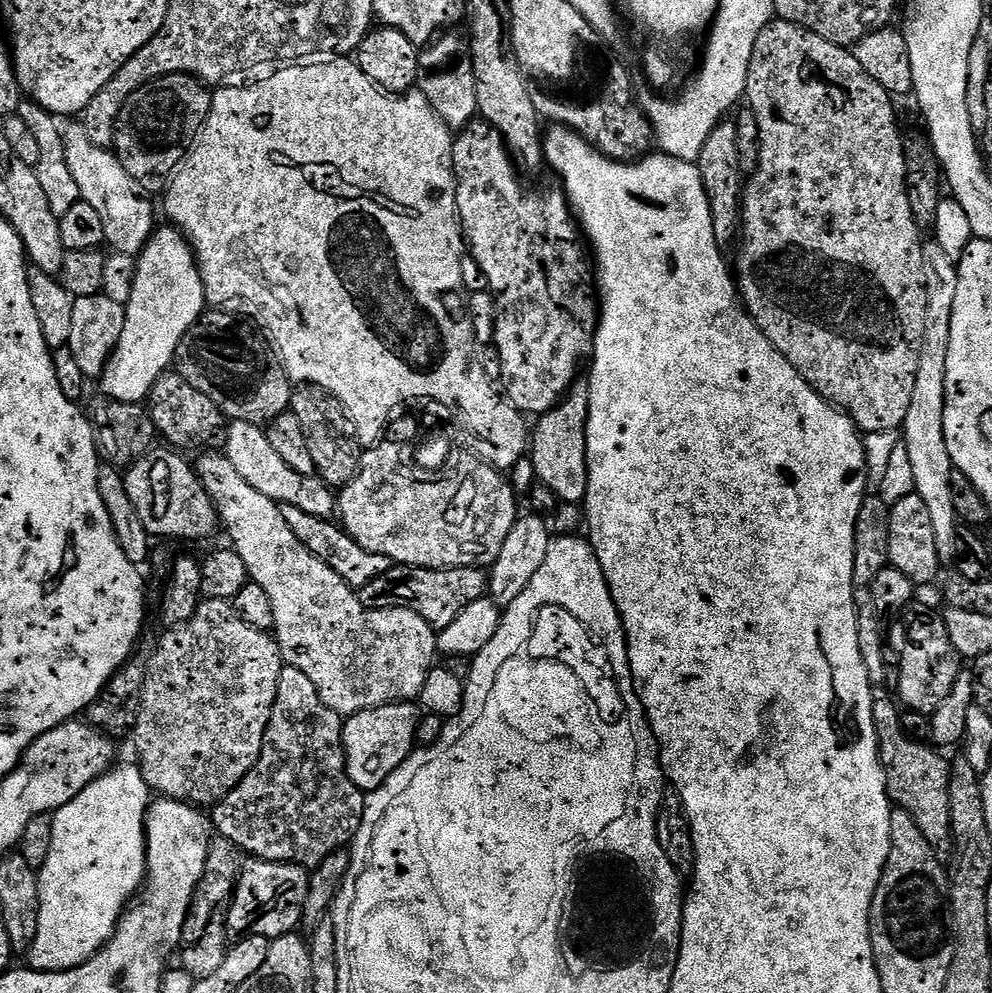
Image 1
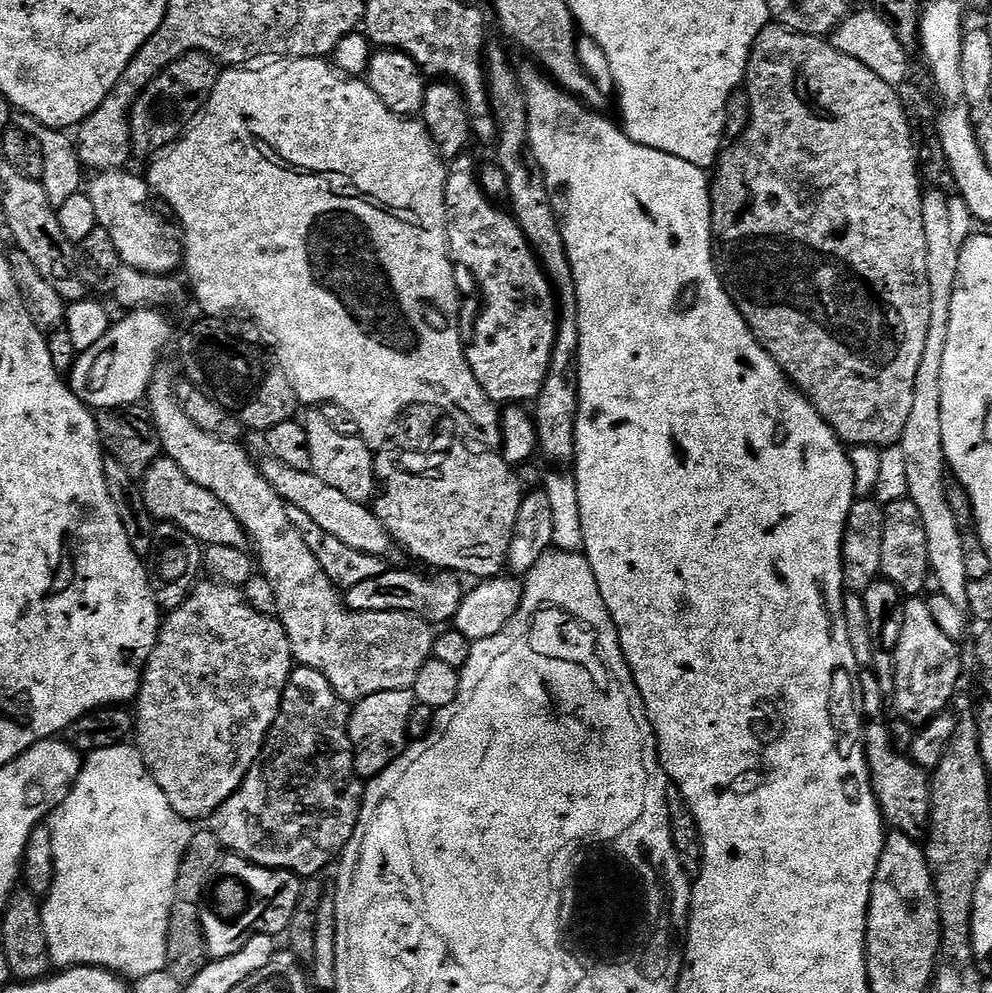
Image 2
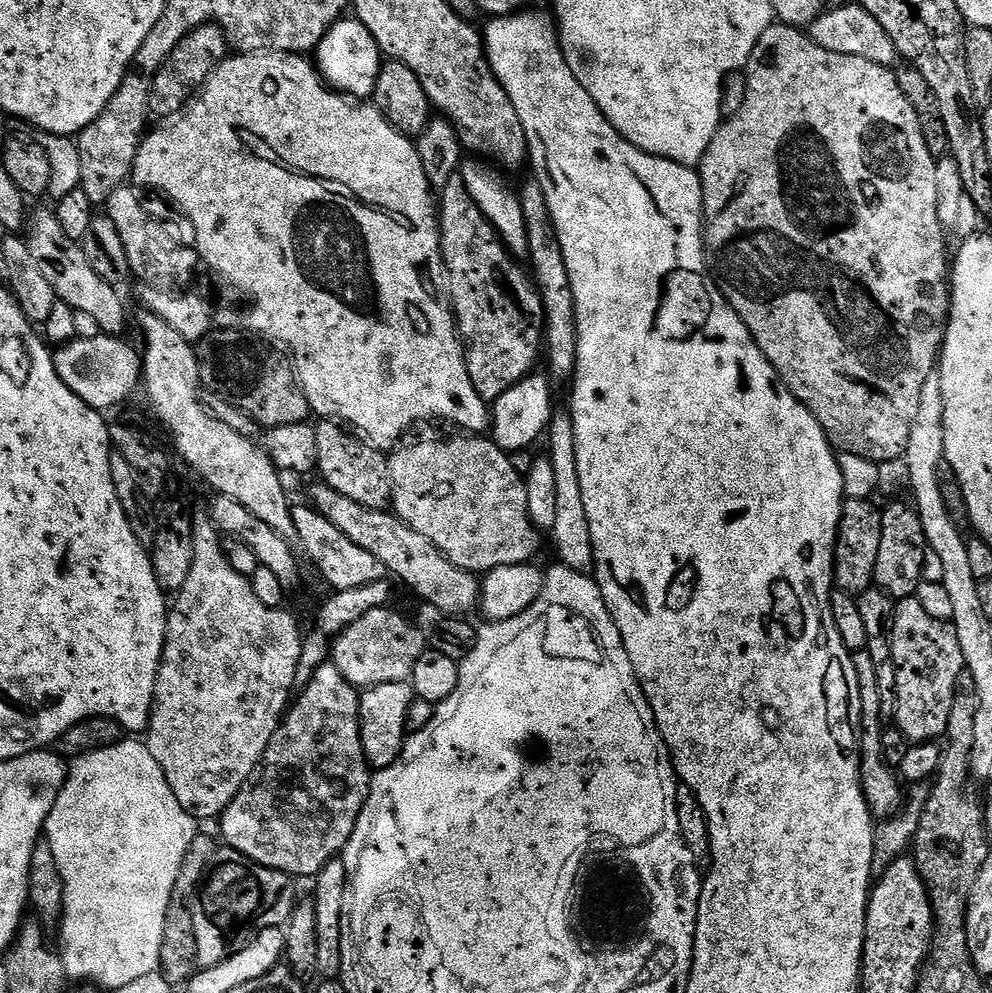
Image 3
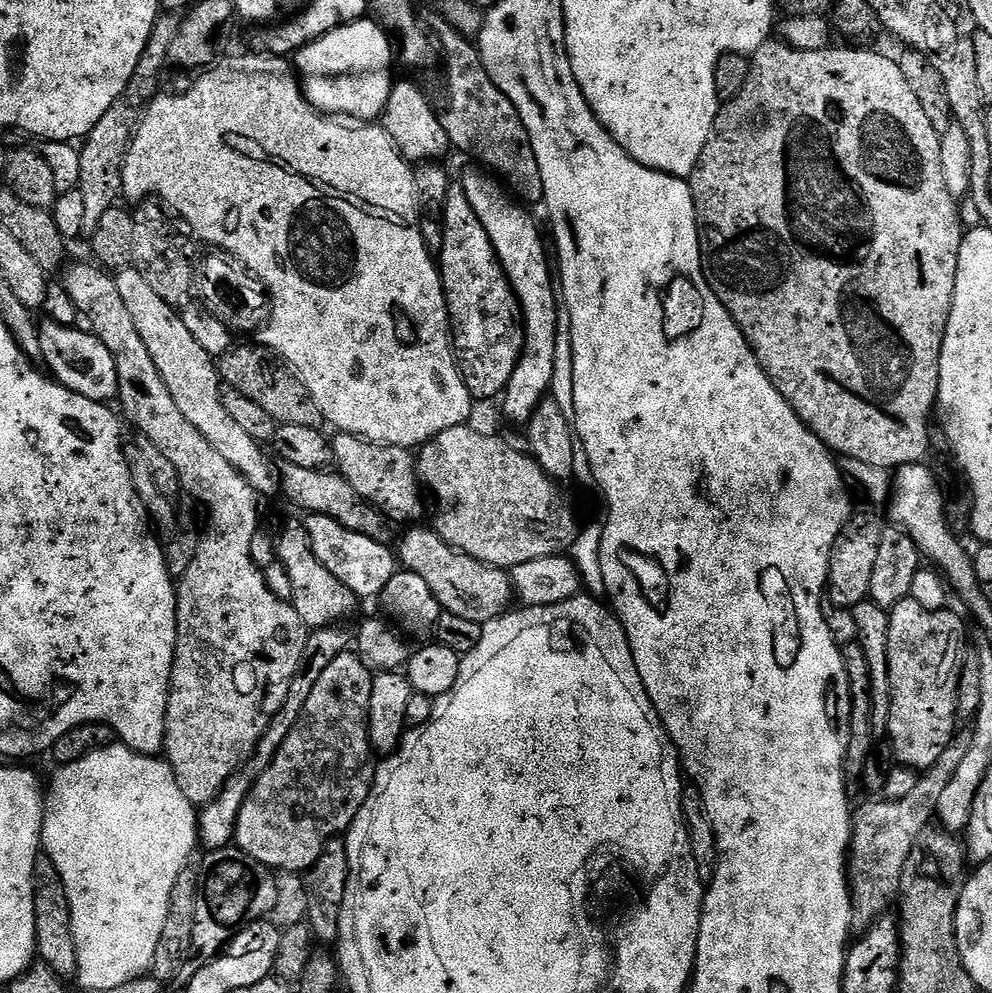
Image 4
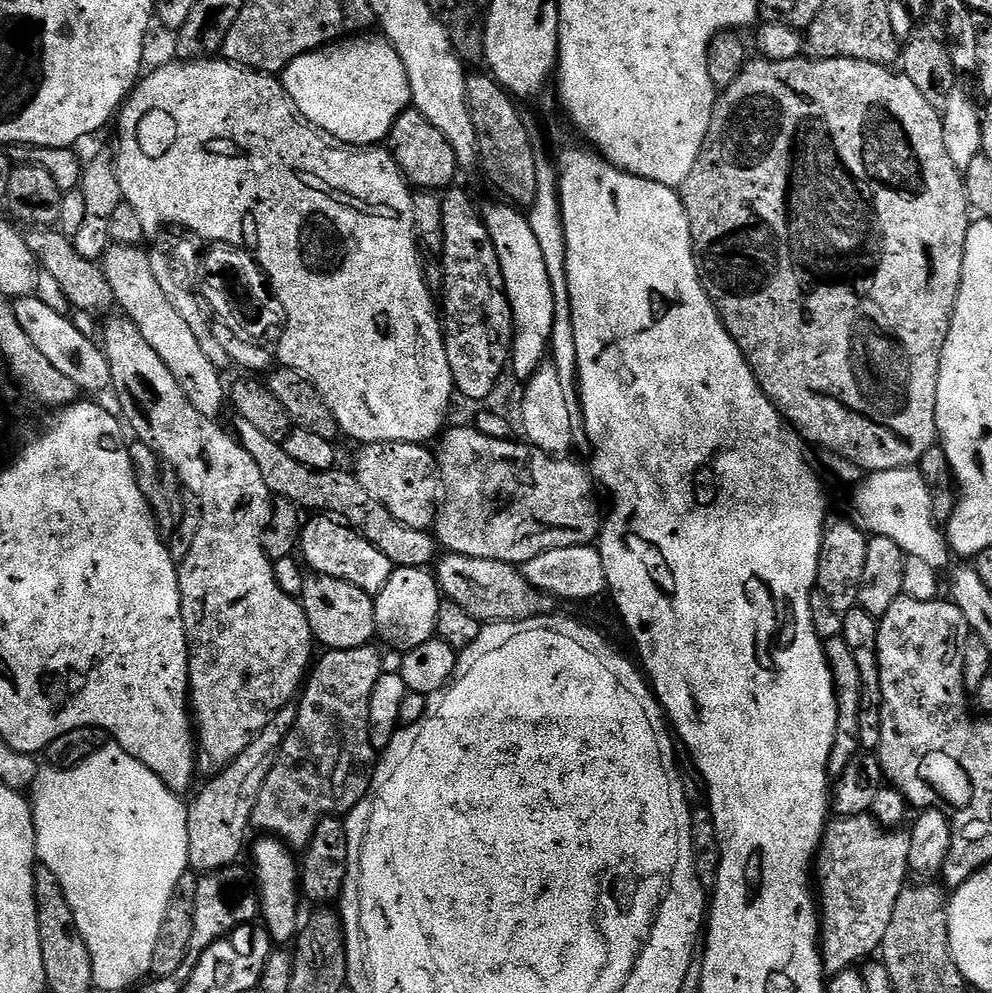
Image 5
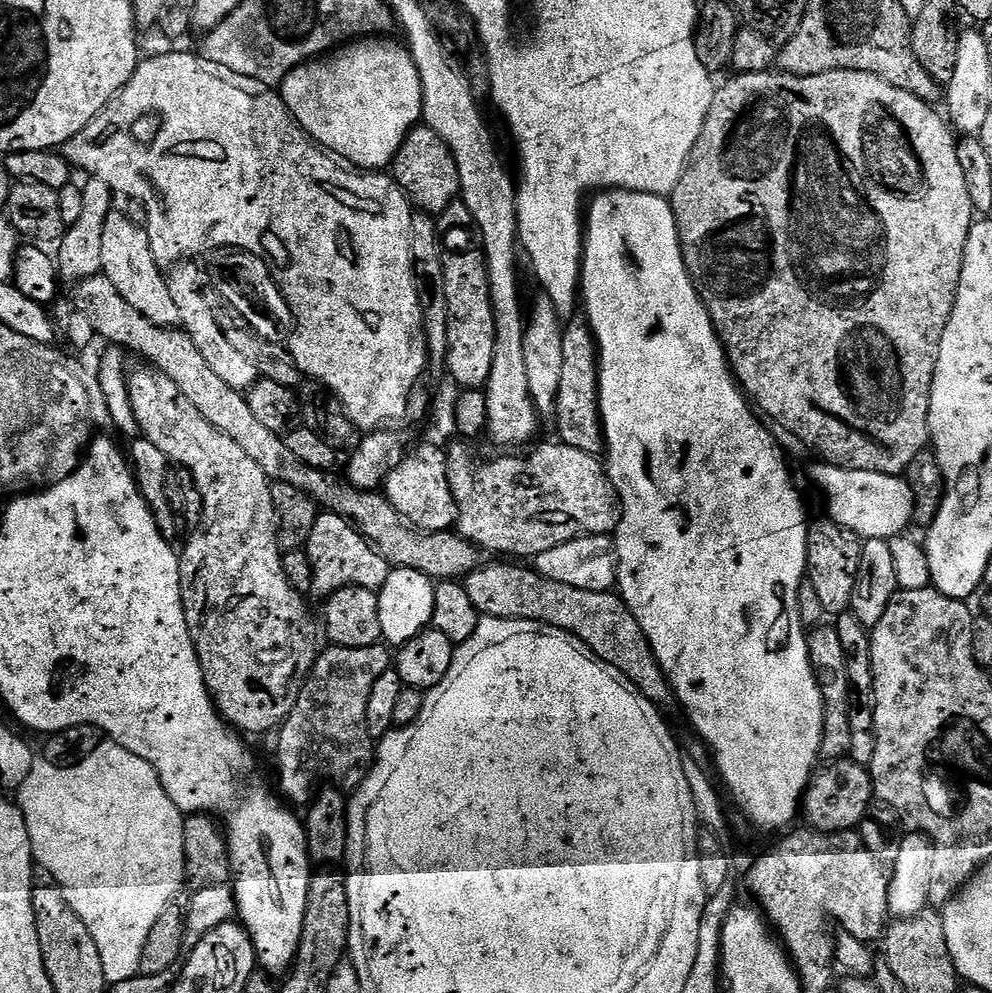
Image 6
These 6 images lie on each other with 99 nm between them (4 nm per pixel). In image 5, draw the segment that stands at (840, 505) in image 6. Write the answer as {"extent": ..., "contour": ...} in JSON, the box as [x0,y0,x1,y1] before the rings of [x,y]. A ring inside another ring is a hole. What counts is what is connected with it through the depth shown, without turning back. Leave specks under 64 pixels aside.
{"extent":[855,467,950,570],"contour":[[[915,467],[873,472],[855,489],[856,516],[865,533],[894,538],[905,557],[922,558],[922,562],[944,570],[950,549],[941,525],[932,516],[932,493]]]}

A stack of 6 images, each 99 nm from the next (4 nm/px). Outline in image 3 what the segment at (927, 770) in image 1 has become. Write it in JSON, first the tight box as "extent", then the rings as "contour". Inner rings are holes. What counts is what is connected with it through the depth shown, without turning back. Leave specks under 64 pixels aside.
{"extent":[853,650,906,818],"contour":[[[867,650],[853,652],[854,670],[858,674],[858,690],[860,691],[860,715],[858,717],[858,747],[860,749],[860,785],[862,794],[868,803],[873,817],[891,818],[899,815],[906,801],[906,788],[897,769],[888,763],[882,746],[882,721],[880,707],[882,694],[878,690],[878,670],[874,666],[874,658],[870,658]]]}

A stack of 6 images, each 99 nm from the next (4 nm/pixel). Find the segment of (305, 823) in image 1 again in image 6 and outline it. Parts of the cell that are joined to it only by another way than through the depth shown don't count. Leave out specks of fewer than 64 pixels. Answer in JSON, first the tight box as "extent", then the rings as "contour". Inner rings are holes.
{"extent":[278,643,393,805],"contour":[[[383,643],[365,648],[328,646],[317,655],[290,714],[278,729],[278,792],[289,805],[307,805],[325,782],[344,790],[355,790],[370,771],[374,763],[374,741],[366,730],[366,705],[374,682],[378,682],[393,663],[393,653],[387,650]]]}

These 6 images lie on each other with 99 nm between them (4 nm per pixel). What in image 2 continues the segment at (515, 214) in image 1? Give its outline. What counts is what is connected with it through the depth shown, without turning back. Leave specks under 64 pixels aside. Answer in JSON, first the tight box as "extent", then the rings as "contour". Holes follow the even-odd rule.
{"extent":[446,155,558,406],"contour":[[[471,155],[459,156],[447,165],[446,210],[448,211],[448,251],[453,261],[461,269],[465,268],[476,279],[480,287],[480,296],[484,305],[480,308],[480,317],[476,320],[476,329],[470,332],[467,345],[468,361],[478,378],[478,384],[497,406],[520,406],[525,402],[535,401],[542,390],[550,362],[554,354],[556,341],[556,322],[558,305],[552,283],[544,273],[544,267],[530,246],[522,226],[518,224],[511,211],[499,208],[497,201],[485,192],[480,185],[478,164],[471,160]]]}

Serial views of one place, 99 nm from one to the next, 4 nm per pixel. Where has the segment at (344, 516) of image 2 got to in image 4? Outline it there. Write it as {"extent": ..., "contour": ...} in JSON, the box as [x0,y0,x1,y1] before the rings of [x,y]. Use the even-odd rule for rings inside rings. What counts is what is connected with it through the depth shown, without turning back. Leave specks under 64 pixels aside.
{"extent":[398,527,513,626],"contour":[[[431,527],[410,529],[400,540],[398,560],[403,571],[413,572],[430,586],[430,594],[434,594],[443,611],[458,614],[458,618],[483,626],[513,607],[512,579],[505,569],[483,564],[456,551]]]}

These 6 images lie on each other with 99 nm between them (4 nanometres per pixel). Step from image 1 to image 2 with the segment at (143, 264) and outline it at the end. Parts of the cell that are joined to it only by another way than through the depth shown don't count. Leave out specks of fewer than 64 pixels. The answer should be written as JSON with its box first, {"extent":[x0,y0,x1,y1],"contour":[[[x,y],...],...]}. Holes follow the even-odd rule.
{"extent":[70,308,172,410],"contour":[[[137,308],[111,325],[94,346],[81,351],[70,373],[74,395],[93,410],[136,406],[147,397],[160,355],[172,336],[172,324],[156,308]]]}

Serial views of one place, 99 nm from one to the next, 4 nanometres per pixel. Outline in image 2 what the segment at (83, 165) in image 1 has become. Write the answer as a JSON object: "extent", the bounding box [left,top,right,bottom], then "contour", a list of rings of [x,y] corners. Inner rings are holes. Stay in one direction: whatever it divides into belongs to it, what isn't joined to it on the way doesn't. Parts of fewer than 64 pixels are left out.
{"extent":[86,170,184,276],"contour":[[[104,170],[96,176],[87,185],[86,191],[90,202],[94,202],[94,214],[96,215],[96,223],[99,227],[104,228],[110,239],[114,242],[114,247],[120,255],[121,265],[125,268],[133,268],[134,270],[142,270],[146,274],[154,274],[155,276],[167,276],[175,273],[181,267],[184,258],[184,246],[179,235],[172,233],[172,228],[148,205],[148,196],[150,197],[150,189],[148,181],[143,175],[135,176],[129,170]]]}

